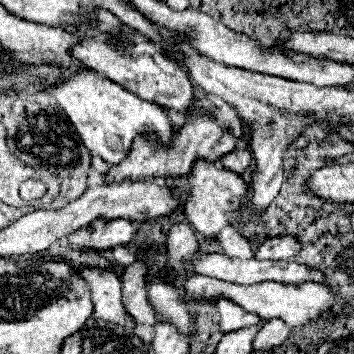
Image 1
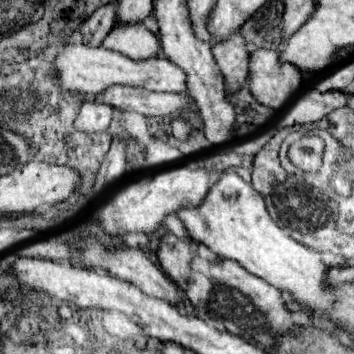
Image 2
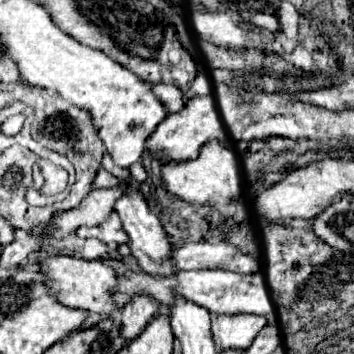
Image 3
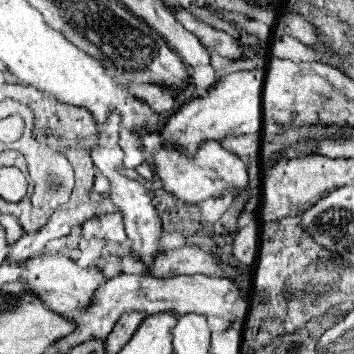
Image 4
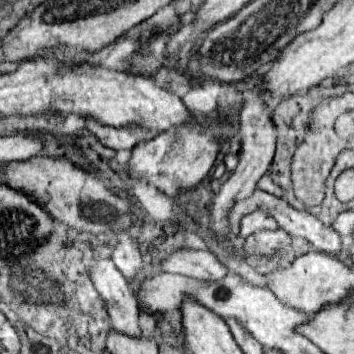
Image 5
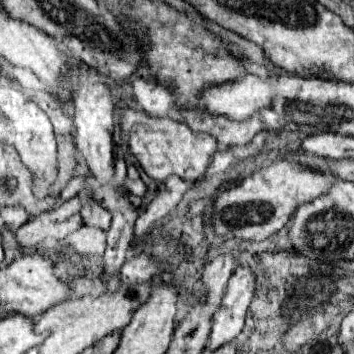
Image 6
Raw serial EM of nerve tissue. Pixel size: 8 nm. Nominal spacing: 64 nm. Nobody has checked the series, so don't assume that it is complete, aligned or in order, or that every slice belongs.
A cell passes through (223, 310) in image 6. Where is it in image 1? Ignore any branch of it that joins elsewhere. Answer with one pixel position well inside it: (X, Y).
(275, 249)

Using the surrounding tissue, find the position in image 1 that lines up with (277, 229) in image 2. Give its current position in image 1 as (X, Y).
(70, 115)

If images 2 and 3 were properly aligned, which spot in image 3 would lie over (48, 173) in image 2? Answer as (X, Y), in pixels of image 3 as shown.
(307, 203)

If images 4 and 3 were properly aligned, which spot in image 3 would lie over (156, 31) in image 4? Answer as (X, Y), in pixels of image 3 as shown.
(166, 22)

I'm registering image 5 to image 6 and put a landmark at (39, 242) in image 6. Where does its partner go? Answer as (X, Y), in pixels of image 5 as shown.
(314, 242)

